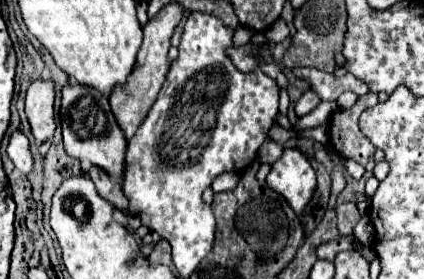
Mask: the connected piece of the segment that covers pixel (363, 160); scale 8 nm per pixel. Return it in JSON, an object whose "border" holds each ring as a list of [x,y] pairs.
{"border":[[[367,93],[357,99],[357,103],[343,111],[335,111],[331,115],[331,121],[329,121],[329,139],[331,139],[331,145],[335,147],[335,151],[345,157],[345,159],[355,159],[357,163],[361,165],[367,165],[369,157],[371,157],[371,151],[375,149],[367,137],[359,131],[359,115],[363,113],[363,109],[367,107],[373,107],[377,105],[377,95],[375,93]]]}

